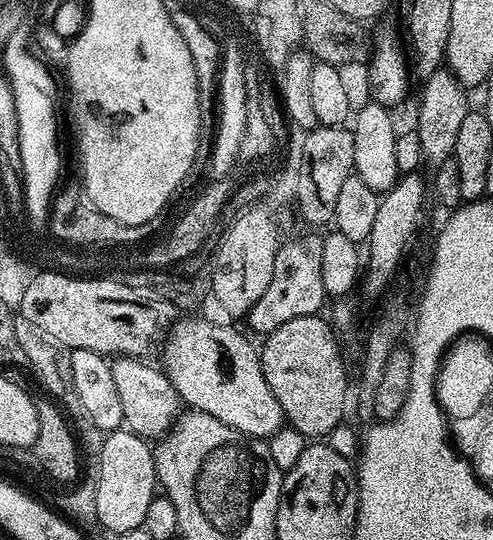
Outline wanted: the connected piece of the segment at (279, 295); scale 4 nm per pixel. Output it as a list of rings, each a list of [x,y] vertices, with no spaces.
[[[312,234],[316,236],[296,236],[293,240],[285,239],[279,250],[276,251],[274,258],[274,278],[270,278],[270,286],[266,286],[266,294],[262,294],[262,298],[258,298],[258,302],[254,302],[254,306],[250,309],[246,317],[246,323],[253,328],[254,331],[260,332],[259,334],[267,334],[278,330],[278,326],[283,326],[286,322],[292,321],[294,318],[302,318],[303,316],[315,316],[321,311],[320,307],[326,303],[324,295],[324,287],[322,286],[322,246],[324,245],[324,236],[320,234]]]

